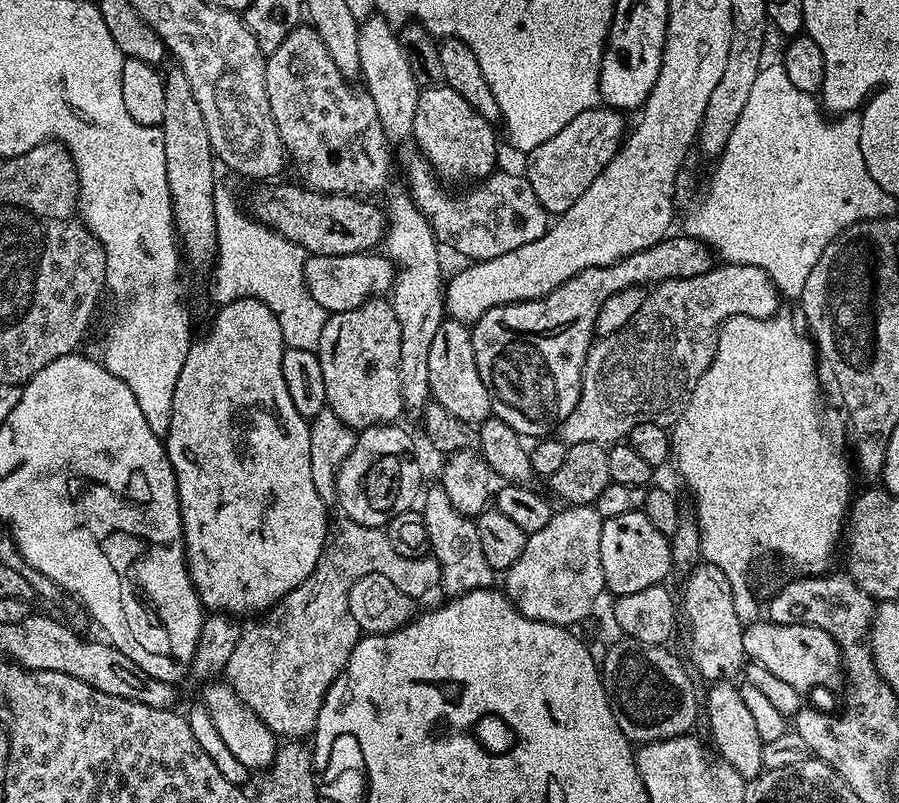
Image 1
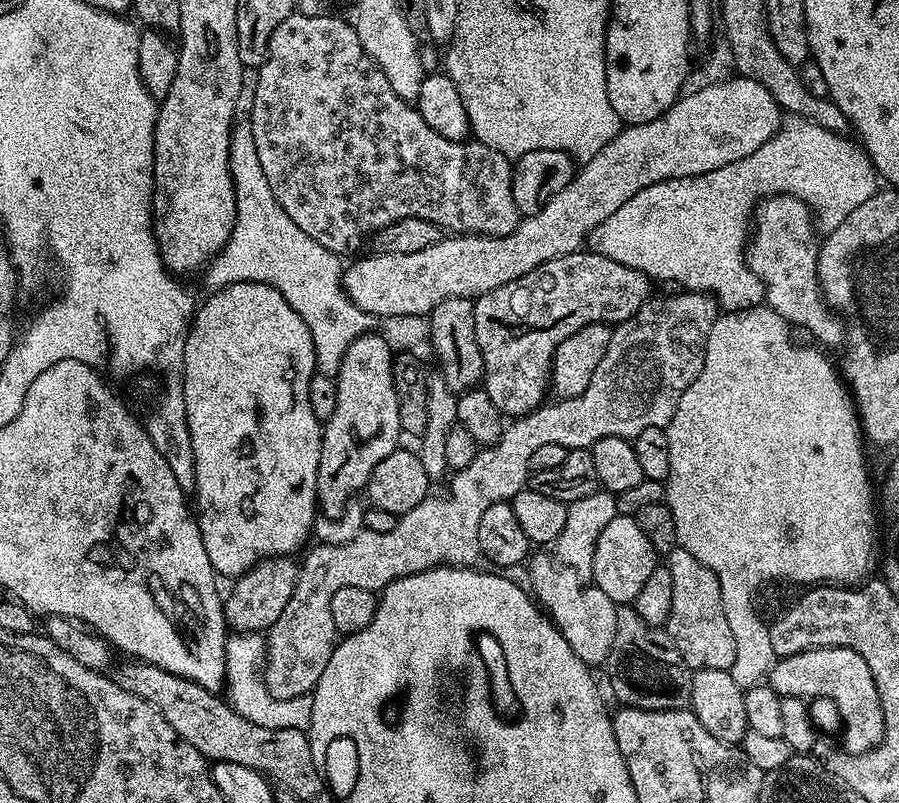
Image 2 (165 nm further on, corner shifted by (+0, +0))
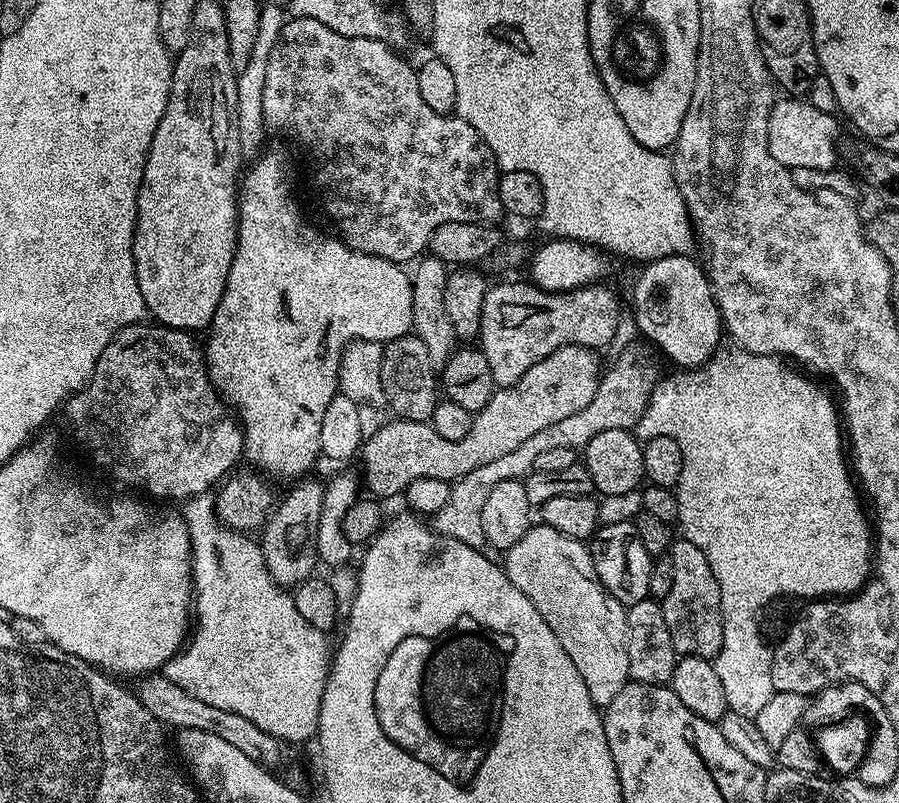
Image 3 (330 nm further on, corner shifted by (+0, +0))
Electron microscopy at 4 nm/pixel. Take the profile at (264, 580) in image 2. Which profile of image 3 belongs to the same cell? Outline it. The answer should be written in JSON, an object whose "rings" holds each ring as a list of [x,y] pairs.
{"rings":[[[300,478],[291,485],[284,496],[284,501],[275,505],[258,536],[262,558],[266,570],[276,585],[288,590],[313,575],[318,568],[316,543],[318,542],[318,518],[322,518],[324,484],[313,478]]]}

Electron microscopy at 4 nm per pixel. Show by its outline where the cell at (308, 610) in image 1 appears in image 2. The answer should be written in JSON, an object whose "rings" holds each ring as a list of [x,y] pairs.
{"rings":[[[677,291],[677,296],[660,296],[649,298],[629,320],[612,328],[610,346],[606,346],[606,354],[602,362],[598,362],[598,370],[594,370],[594,378],[590,378],[590,386],[582,390],[580,396],[573,400],[557,399],[556,404],[545,403],[526,416],[513,419],[504,429],[504,437],[497,444],[479,449],[470,462],[470,466],[459,469],[447,481],[448,493],[445,496],[429,494],[424,497],[414,510],[397,519],[394,530],[386,534],[362,531],[348,544],[321,544],[307,549],[308,557],[299,565],[300,577],[296,579],[294,594],[290,594],[290,602],[286,602],[286,610],[278,617],[278,622],[266,633],[266,655],[262,675],[268,692],[279,700],[307,696],[316,687],[318,678],[322,678],[322,670],[326,670],[326,662],[330,662],[330,654],[338,643],[338,633],[334,626],[334,614],[330,614],[330,602],[342,586],[362,586],[373,590],[383,590],[390,581],[406,578],[410,574],[425,572],[431,568],[451,566],[454,568],[470,568],[481,559],[478,546],[478,522],[482,522],[482,514],[490,510],[490,506],[511,501],[528,483],[530,469],[528,463],[541,446],[558,444],[566,449],[591,449],[598,438],[618,438],[632,440],[642,430],[651,428],[667,429],[668,423],[678,410],[678,402],[682,394],[698,378],[698,370],[704,365],[706,354],[706,338],[710,334],[710,326],[714,326],[718,315],[718,305],[707,292]]]}

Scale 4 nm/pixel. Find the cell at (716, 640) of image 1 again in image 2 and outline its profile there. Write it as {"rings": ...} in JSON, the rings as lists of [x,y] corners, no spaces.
{"rings":[[[679,546],[667,553],[666,566],[674,581],[673,605],[666,631],[674,642],[675,649],[682,655],[684,664],[693,671],[698,669],[731,671],[737,646],[725,611],[722,610],[721,584],[717,576],[688,550]]]}

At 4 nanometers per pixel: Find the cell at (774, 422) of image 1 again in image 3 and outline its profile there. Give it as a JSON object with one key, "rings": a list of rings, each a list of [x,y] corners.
{"rings":[[[724,346],[717,351],[716,355],[708,361],[707,364],[695,369],[695,370],[680,370],[675,374],[677,376],[668,376],[665,380],[661,379],[657,383],[656,388],[652,391],[652,396],[648,399],[648,405],[644,411],[644,416],[641,418],[644,421],[644,428],[660,428],[660,436],[663,432],[668,432],[666,438],[674,438],[674,442],[678,442],[678,446],[682,446],[682,478],[675,486],[675,494],[678,498],[678,518],[676,519],[676,524],[678,525],[678,532],[681,537],[690,542],[694,542],[694,545],[705,552],[706,558],[709,559],[710,568],[714,572],[714,577],[717,578],[718,586],[721,588],[721,614],[724,618],[724,632],[725,638],[722,642],[722,648],[715,656],[714,663],[716,669],[718,670],[718,678],[722,678],[722,687],[726,689],[726,702],[728,703],[728,711],[734,714],[742,714],[743,716],[755,717],[758,714],[758,710],[762,710],[762,706],[766,706],[766,702],[770,702],[772,693],[774,691],[772,687],[772,677],[774,675],[774,669],[772,666],[772,652],[770,648],[764,645],[764,640],[760,637],[762,634],[762,624],[752,624],[752,612],[756,612],[756,608],[767,609],[772,602],[772,592],[788,592],[792,597],[799,598],[803,592],[816,592],[821,598],[844,598],[849,594],[855,594],[864,587],[865,584],[869,583],[870,575],[868,576],[868,571],[871,573],[874,568],[874,536],[870,531],[870,524],[864,521],[864,512],[860,509],[860,500],[862,504],[862,496],[858,491],[857,481],[854,479],[853,473],[850,471],[850,460],[846,455],[846,436],[842,431],[842,417],[838,411],[838,404],[835,399],[830,395],[829,389],[827,387],[819,388],[815,384],[817,381],[815,379],[809,378],[803,371],[797,370],[795,367],[787,368],[785,361],[783,359],[777,358],[775,356],[763,356],[762,354],[754,354],[753,352],[747,352],[744,348],[737,348],[735,346]]]}

